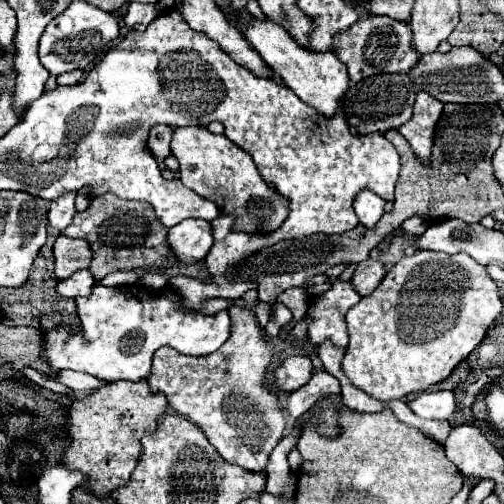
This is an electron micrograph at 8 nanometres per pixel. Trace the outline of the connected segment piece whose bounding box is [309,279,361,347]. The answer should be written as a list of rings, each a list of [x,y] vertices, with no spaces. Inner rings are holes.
[[[331,279],[331,289],[325,291],[317,303],[317,317],[313,327],[309,325],[309,335],[319,341],[331,339],[339,347],[347,347],[349,333],[345,325],[345,313],[357,305],[361,297],[355,293],[349,281]]]

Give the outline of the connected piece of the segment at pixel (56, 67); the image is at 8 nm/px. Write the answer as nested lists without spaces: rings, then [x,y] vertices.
[[[73,1],[67,7],[67,11],[57,15],[45,27],[39,39],[39,61],[53,77],[65,71],[85,69],[89,63],[95,61],[97,55],[101,57],[117,37],[119,37],[119,23],[111,13],[91,7],[89,3],[83,1]]]

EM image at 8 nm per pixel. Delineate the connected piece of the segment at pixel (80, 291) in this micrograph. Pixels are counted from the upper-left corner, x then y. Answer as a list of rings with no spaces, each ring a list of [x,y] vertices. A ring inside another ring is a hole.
[[[81,269],[81,271],[73,273],[67,279],[59,279],[55,291],[59,295],[63,295],[63,297],[75,299],[75,297],[87,297],[91,293],[91,287],[93,285],[95,285],[95,279],[89,273],[89,269]]]

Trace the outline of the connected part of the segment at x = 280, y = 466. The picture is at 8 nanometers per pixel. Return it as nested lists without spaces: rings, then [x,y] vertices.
[[[293,435],[283,437],[269,455],[269,463],[267,463],[267,469],[265,469],[265,473],[267,473],[265,491],[271,493],[271,495],[295,496],[298,477],[288,464],[291,447],[295,447]]]

